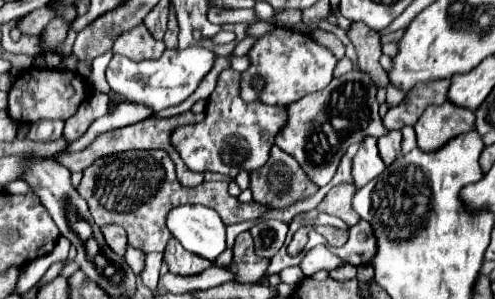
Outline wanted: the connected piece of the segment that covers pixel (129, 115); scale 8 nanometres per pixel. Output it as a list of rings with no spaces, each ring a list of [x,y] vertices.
[[[127,101],[125,103],[119,103],[117,109],[113,113],[107,113],[103,115],[101,119],[97,119],[85,135],[81,135],[77,139],[77,143],[71,143],[63,153],[77,153],[81,149],[85,149],[89,143],[95,141],[97,135],[101,133],[107,133],[107,131],[113,131],[113,129],[121,129],[121,127],[127,127],[127,125],[133,125],[137,121],[143,121],[151,115],[153,111],[151,109],[141,109],[141,105],[129,105]]]

